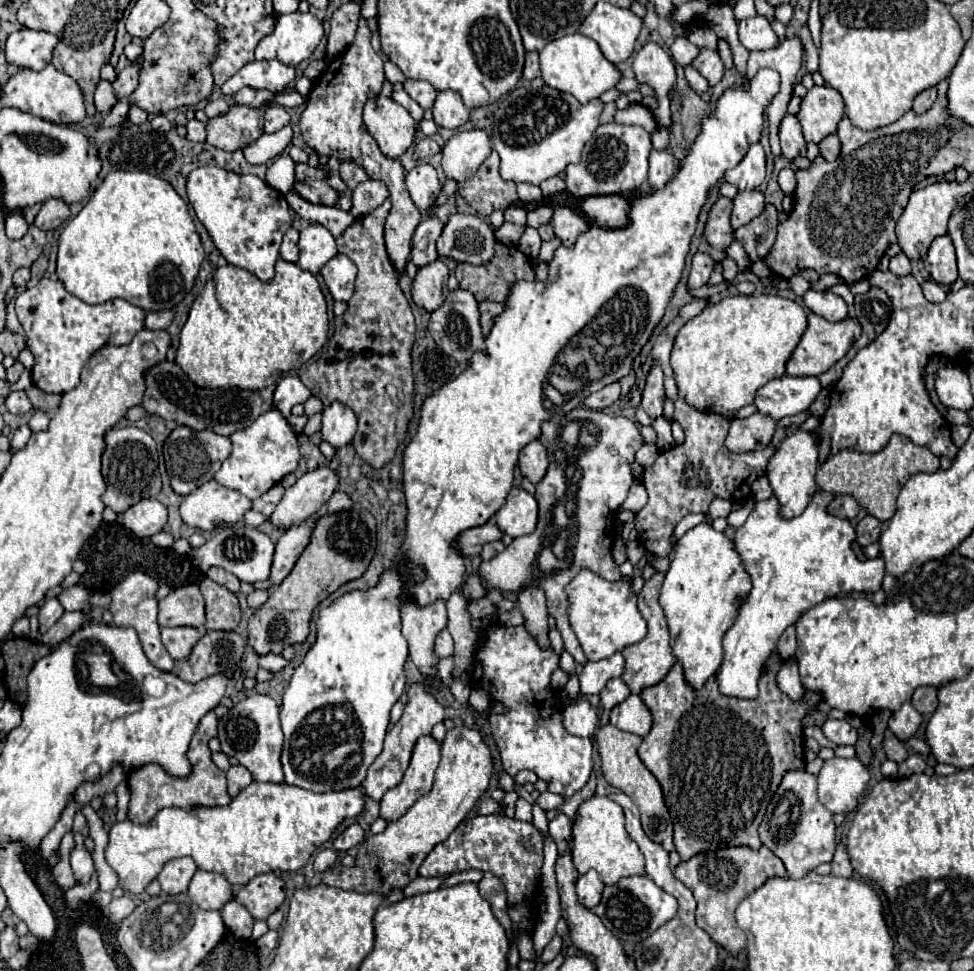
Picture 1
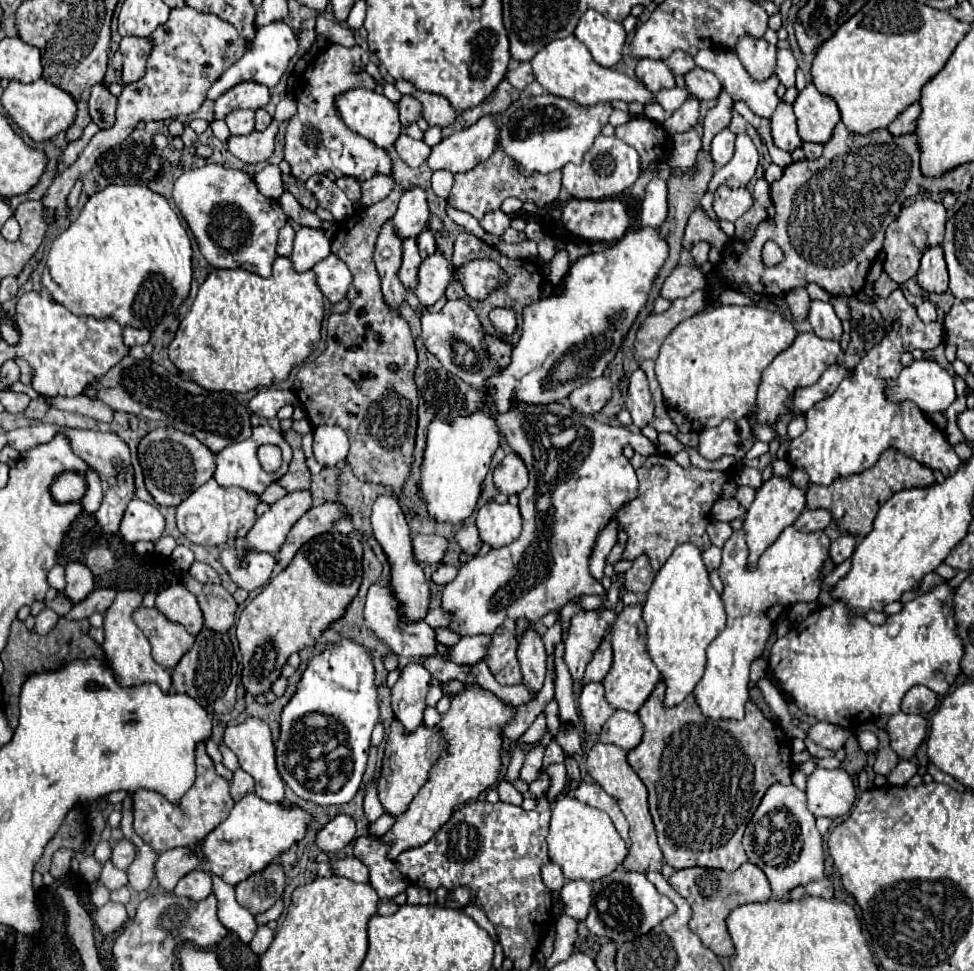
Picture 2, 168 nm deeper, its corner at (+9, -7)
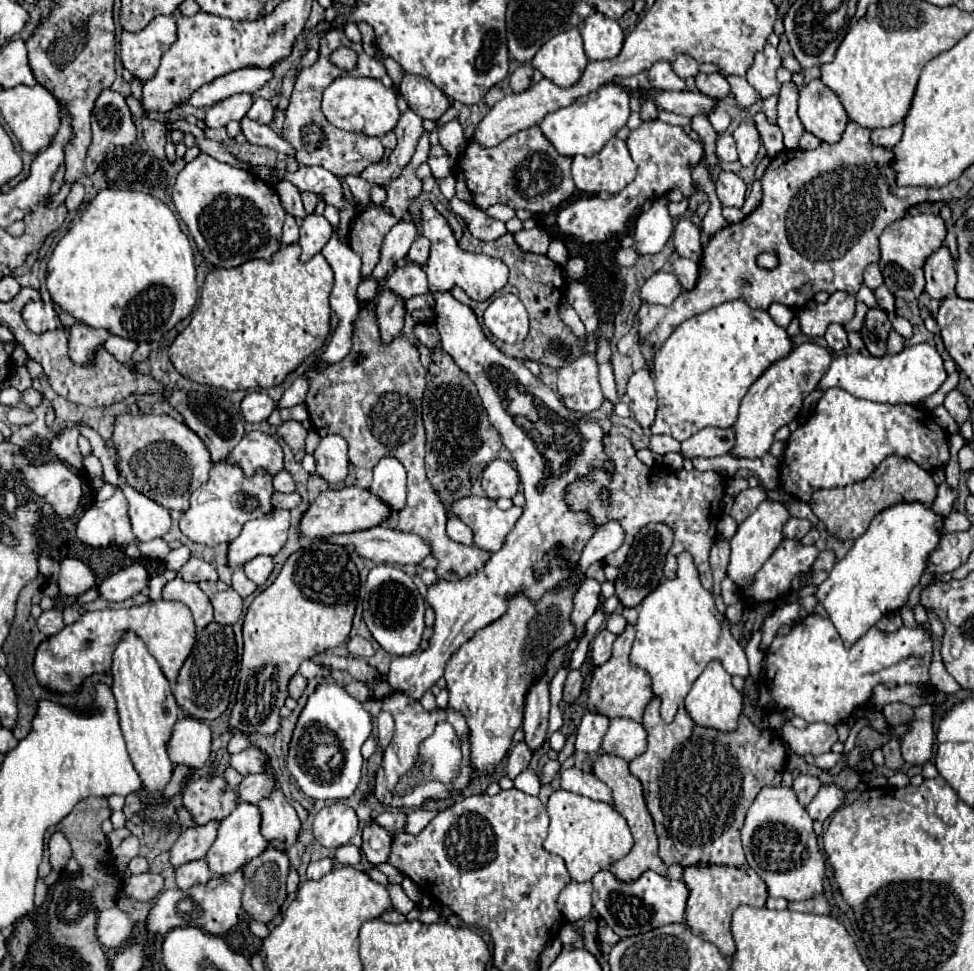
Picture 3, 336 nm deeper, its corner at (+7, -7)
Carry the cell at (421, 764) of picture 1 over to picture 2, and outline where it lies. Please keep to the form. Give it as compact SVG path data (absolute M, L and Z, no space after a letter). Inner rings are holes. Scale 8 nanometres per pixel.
M393 721L391 733L387 737L383 771L381 771L381 779L379 779L379 801L385 809L385 813L391 813L397 817L409 807L411 799L419 793L421 785L427 781L427 773L429 773L431 765L437 761L437 757L443 755L443 749L445 749L445 743L443 743L443 737L437 727L429 729L429 727L421 725L415 733L405 735L401 723Z

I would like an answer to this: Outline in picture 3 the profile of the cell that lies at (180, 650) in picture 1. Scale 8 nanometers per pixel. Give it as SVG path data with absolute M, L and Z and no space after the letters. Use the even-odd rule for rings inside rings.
M149 601L131 609L99 609L85 611L75 623L65 625L57 635L51 635L37 647L35 675L41 687L57 693L77 695L83 681L93 673L111 673L113 649L121 637L133 631L157 659L169 683L175 683L177 673L195 645L195 623L189 607L179 601Z

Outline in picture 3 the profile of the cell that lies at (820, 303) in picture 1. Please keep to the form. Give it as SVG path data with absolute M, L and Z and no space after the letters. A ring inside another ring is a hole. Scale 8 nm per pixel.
M831 323L831 325L829 325L829 329L827 329L827 333L825 333L825 341L829 343L829 347L831 347L833 351L843 351L843 349L849 347L847 333L845 333L845 329L843 329L841 325L837 325L837 323Z

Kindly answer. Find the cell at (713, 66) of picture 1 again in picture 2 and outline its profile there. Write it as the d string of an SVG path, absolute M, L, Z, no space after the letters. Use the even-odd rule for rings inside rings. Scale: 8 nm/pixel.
M701 67L691 69L685 75L685 83L687 83L689 93L693 93L699 101L701 99L717 99L719 91L721 91L719 79L711 71L705 71Z

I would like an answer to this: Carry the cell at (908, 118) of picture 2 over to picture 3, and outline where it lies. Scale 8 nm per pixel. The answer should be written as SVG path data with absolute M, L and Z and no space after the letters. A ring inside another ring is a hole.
M901 123L887 127L887 129L873 129L871 131L871 143L873 145L881 145L891 149L893 143L897 143L897 139L901 139Z

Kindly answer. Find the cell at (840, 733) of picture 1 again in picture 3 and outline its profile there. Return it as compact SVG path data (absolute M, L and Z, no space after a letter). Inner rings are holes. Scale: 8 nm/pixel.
M785 723L781 739L789 753L805 757L831 751L833 743L838 741L838 734L835 726L827 723L811 723L805 729L795 729L791 723Z

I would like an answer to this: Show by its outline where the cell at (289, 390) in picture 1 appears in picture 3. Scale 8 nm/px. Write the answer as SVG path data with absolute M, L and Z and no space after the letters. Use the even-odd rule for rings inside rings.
M251 391L241 401L241 415L247 423L261 423L273 411L273 399L263 391Z

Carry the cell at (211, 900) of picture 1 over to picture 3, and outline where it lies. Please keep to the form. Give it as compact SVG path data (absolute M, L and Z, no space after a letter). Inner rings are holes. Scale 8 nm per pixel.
M205 859L189 861L189 863L183 863L175 869L177 887L183 889L183 891L187 891L193 885L205 885L209 879L211 879L211 873L209 873Z

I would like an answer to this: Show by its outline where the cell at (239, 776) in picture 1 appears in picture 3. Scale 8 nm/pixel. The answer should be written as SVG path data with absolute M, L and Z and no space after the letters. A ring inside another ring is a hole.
M267 773L247 775L239 785L239 799L257 805L261 799L275 791L275 779Z

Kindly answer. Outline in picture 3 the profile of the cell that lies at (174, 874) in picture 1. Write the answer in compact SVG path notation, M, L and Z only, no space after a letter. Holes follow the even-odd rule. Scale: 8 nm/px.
M209 821L205 825L187 827L179 835L175 845L171 847L173 867L179 867L181 863L189 863L195 859L203 859L207 849L211 847L211 843L217 837L217 827L219 827L219 821Z

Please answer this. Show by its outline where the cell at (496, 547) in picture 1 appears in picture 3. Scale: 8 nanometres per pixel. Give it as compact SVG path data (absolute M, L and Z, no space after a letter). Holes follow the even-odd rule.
M449 517L449 521L447 521L447 535L449 535L449 539L453 539L457 543L473 545L471 529L463 521L459 521L457 517Z

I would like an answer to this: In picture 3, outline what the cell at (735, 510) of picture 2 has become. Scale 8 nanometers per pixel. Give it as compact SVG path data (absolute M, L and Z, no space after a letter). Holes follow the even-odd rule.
M763 487L741 491L741 493L735 497L735 503L733 503L733 507L731 507L731 517L733 517L737 523L743 523L743 521L759 507L759 503L761 503L763 499L765 499Z

